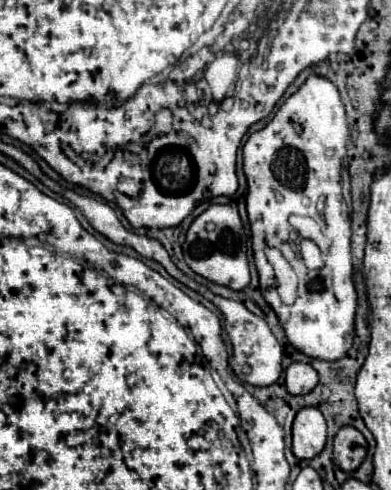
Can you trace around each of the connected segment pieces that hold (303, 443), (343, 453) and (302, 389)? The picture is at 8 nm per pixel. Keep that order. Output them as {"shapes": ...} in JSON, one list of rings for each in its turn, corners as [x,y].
{"shapes":[[[[303,407],[293,421],[293,453],[299,459],[313,459],[325,447],[327,423],[319,409]]],[[[341,427],[335,435],[333,461],[347,473],[357,471],[367,453],[367,441],[355,427]]],[[[291,363],[285,371],[285,387],[291,395],[305,395],[317,385],[317,371],[307,363]]]]}

